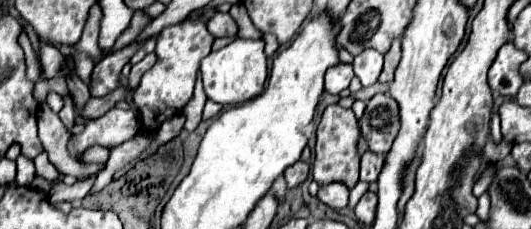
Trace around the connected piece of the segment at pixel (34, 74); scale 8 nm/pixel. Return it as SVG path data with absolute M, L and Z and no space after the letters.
M26 33L20 35L20 43L22 43L22 49L24 49L24 53L26 53L26 75L28 75L28 79L30 79L32 83L36 83L36 81L42 79L40 61L38 61L36 51L34 51L34 47L32 47L32 43L30 43L30 39L28 39Z

